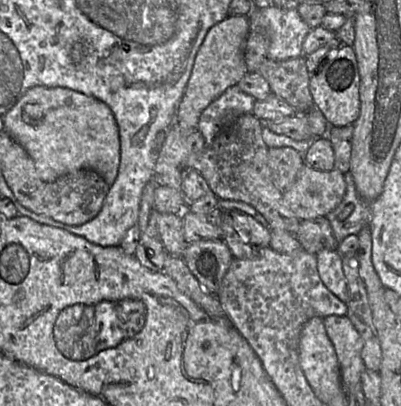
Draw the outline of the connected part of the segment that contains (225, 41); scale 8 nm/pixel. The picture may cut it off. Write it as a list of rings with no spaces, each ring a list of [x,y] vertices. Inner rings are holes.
[[[228,16],[207,33],[176,113],[176,122],[186,131],[197,128],[202,111],[247,74],[245,44],[249,34],[247,16]]]

